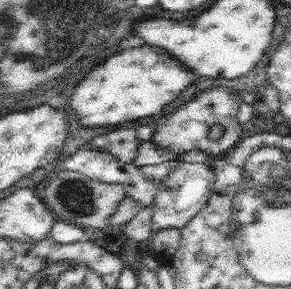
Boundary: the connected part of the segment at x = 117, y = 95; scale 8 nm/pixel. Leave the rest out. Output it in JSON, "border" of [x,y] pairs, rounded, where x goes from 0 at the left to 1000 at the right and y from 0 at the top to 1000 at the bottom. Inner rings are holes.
{"border":[[[485,159],[381,194],[354,228],[313,249],[265,304],[251,367],[271,381],[278,422],[299,436],[395,436],[498,401],[543,401],[567,367],[595,360],[629,318],[663,298],[684,263],[629,235],[629,221],[560,166]]]}

